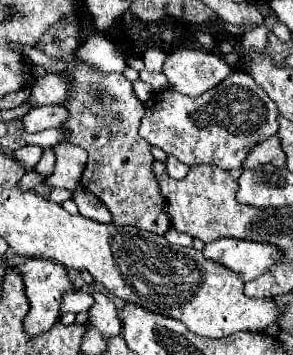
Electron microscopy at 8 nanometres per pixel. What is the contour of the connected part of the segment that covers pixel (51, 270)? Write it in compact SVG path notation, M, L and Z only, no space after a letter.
M29 260L21 266L17 266L17 270L23 274L23 280L25 280L25 294L27 294L27 300L29 300L29 316L25 318L25 330L35 336L39 332L45 332L49 330L61 316L61 300L67 292L77 292L77 288L71 284L69 280L69 274L67 274L67 268L57 264L57 262L49 262L49 260Z

